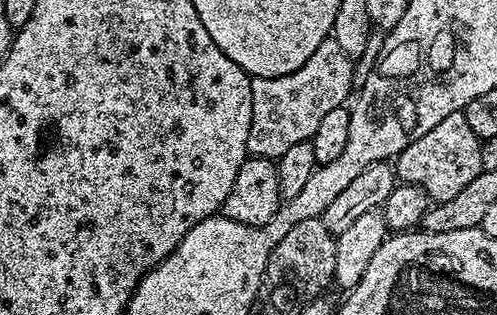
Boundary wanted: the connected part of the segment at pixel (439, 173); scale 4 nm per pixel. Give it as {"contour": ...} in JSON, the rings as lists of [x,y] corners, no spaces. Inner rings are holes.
{"contour":[[[464,111],[451,113],[451,117],[443,117],[435,129],[427,129],[423,137],[414,139],[407,149],[395,156],[395,170],[402,183],[419,185],[419,189],[427,192],[433,203],[451,201],[455,193],[459,193],[481,170],[481,138],[471,133],[471,125],[467,125]]]}

